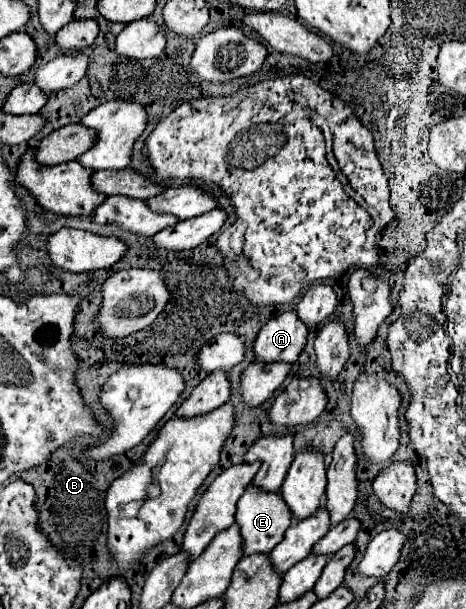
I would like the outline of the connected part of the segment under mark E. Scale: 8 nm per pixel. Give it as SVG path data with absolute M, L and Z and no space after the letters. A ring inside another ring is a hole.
M249 484L245 494L241 496L237 504L237 524L241 526L241 536L243 536L243 548L245 556L255 554L255 552L271 552L285 536L285 530L291 526L293 516L291 510L287 508L283 496L279 492L265 492L261 488L255 488L255 484Z

